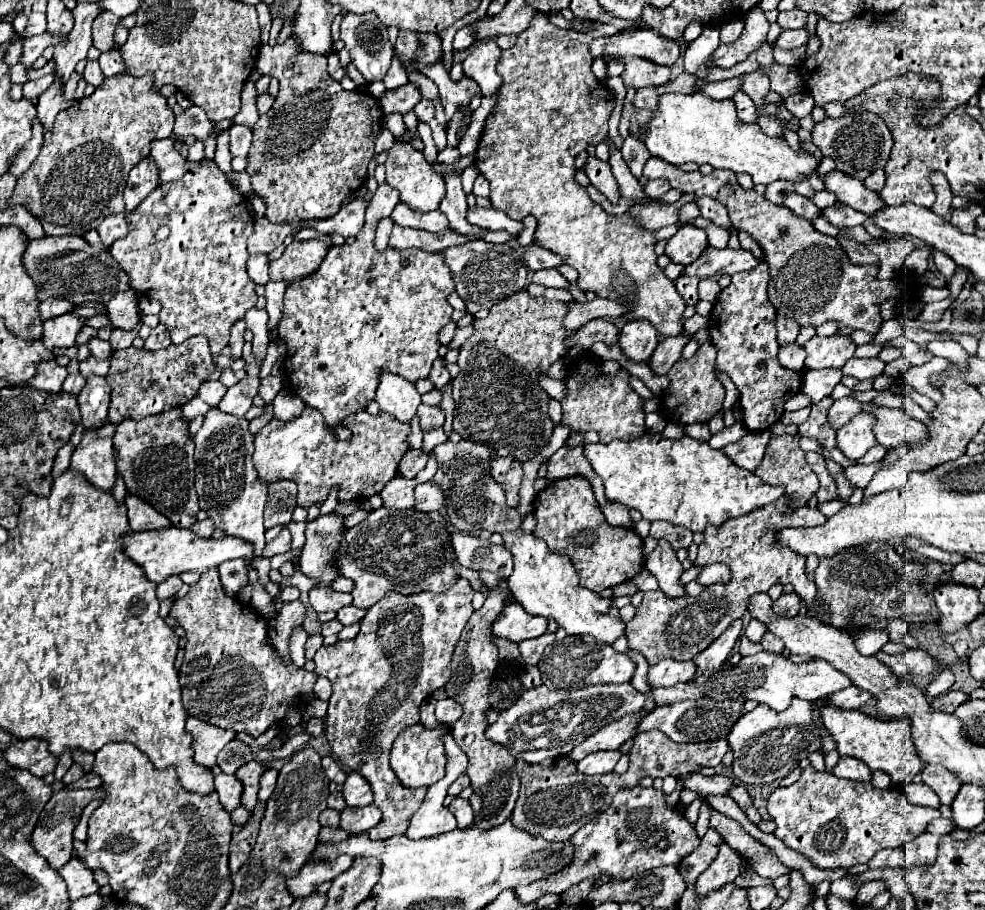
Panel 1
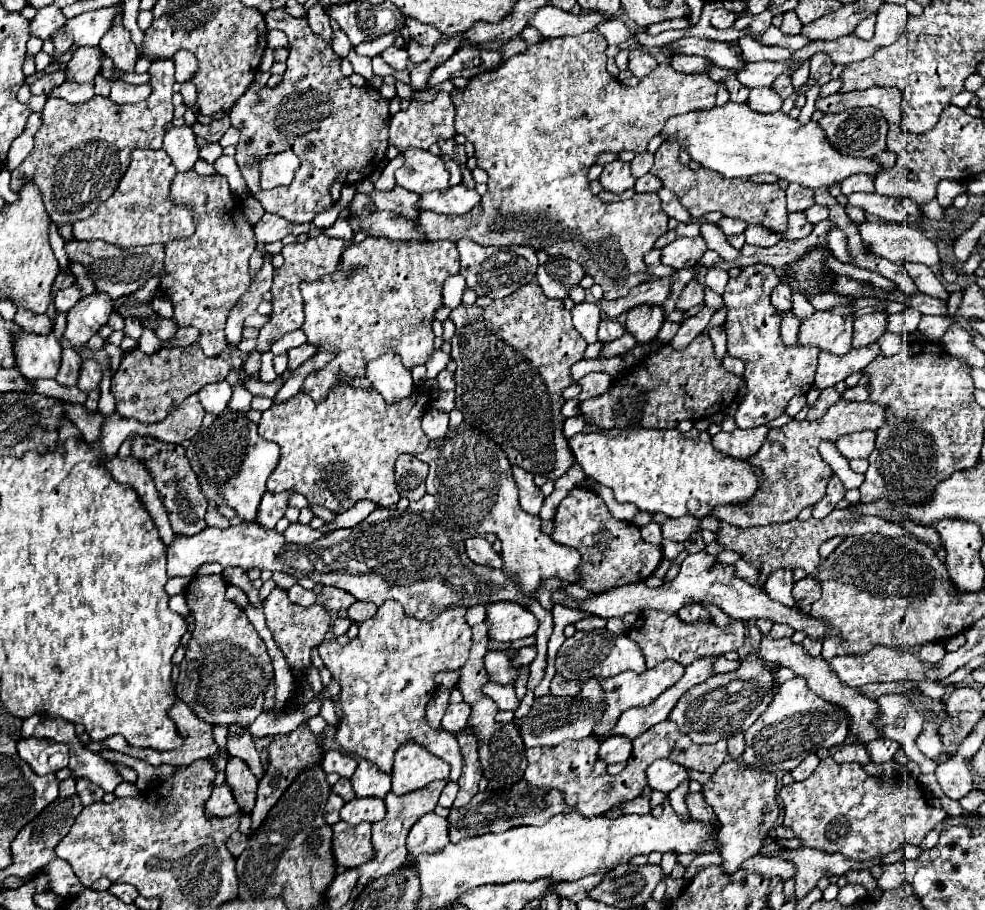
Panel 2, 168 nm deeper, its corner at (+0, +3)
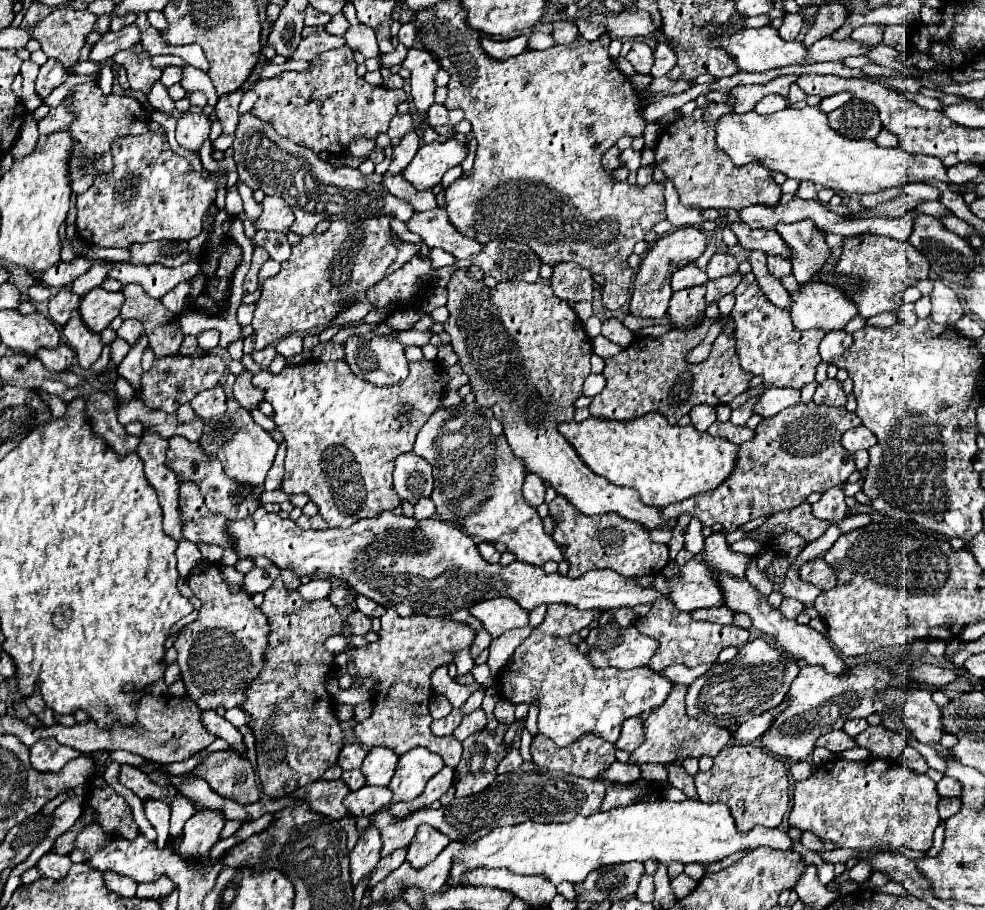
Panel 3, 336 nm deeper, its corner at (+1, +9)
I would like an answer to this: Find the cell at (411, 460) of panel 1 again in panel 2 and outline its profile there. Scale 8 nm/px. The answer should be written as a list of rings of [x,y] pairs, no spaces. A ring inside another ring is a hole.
[[[401,455],[395,461],[395,483],[401,497],[419,501],[425,495],[427,463],[417,461],[415,455]]]

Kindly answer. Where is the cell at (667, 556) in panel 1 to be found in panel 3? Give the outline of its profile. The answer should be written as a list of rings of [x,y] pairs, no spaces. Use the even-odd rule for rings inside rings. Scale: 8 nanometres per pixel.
[[[724,605],[718,609],[698,609],[690,613],[696,621],[712,621],[712,623],[720,623],[720,625],[730,625],[732,623],[732,611]]]

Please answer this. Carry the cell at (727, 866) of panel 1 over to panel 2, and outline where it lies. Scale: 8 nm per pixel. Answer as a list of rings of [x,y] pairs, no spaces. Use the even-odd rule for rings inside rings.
[[[735,759],[725,761],[711,779],[701,789],[705,803],[713,807],[719,819],[719,841],[721,841],[721,857],[723,869],[733,873],[741,867],[741,863],[759,853],[763,841],[769,837],[769,831],[775,827],[779,817],[779,801],[777,801],[777,777],[767,771],[749,769]]]

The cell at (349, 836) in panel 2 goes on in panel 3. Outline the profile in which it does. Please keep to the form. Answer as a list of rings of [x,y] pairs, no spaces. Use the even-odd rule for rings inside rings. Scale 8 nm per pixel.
[[[522,763],[514,771],[508,771],[504,775],[498,775],[496,781],[486,787],[486,791],[480,791],[478,795],[452,799],[450,805],[444,805],[440,809],[420,809],[404,819],[392,817],[386,809],[380,813],[374,813],[370,817],[356,819],[356,829],[362,833],[366,827],[378,827],[382,831],[382,857],[390,855],[396,849],[402,849],[404,845],[410,845],[416,827],[422,823],[432,825],[434,829],[442,831],[450,841],[460,843],[474,843],[476,839],[484,837],[494,827],[504,825],[518,825],[528,819],[540,821],[540,823],[562,823],[570,821],[576,815],[592,815],[598,813],[602,807],[602,799],[608,787],[616,787],[618,783],[606,783],[606,781],[590,781],[582,777],[572,777],[562,771],[550,771],[542,769],[534,763]]]

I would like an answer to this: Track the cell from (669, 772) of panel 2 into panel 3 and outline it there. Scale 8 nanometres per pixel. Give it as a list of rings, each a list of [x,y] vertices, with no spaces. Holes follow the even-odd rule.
[[[614,761],[600,779],[610,779],[610,781],[618,781],[618,783],[634,783],[640,779],[640,775],[642,775],[642,771],[638,765]]]

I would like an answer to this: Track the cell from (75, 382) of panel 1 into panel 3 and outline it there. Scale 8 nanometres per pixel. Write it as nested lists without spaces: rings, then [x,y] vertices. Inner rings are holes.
[[[60,343],[56,349],[38,351],[38,359],[48,371],[66,371],[74,359],[74,351],[66,343]]]

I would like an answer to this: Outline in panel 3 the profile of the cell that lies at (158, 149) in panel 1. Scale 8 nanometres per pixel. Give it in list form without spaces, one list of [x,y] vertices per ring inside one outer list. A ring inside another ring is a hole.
[[[184,113],[178,119],[176,127],[176,141],[186,151],[200,151],[202,143],[208,139],[210,133],[210,119],[204,113]]]

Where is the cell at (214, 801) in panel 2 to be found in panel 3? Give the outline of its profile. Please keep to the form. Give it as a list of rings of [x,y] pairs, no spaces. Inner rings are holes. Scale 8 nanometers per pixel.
[[[198,811],[186,821],[186,837],[176,851],[184,857],[204,857],[220,841],[222,827],[224,815],[218,815],[218,811]]]

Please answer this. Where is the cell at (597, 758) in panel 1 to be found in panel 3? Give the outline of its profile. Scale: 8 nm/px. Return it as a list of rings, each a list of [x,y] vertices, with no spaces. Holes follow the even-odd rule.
[[[630,717],[626,719],[626,723],[622,723],[622,731],[620,731],[620,739],[616,741],[616,749],[622,751],[634,751],[644,739],[644,731],[642,731],[642,717]]]

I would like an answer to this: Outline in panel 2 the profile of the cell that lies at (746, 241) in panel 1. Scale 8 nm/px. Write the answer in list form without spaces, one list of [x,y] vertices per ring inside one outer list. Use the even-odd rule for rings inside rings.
[[[749,225],[745,229],[745,237],[747,237],[747,243],[759,245],[759,247],[771,247],[781,239],[779,233],[771,231],[771,229],[763,227],[763,225]]]

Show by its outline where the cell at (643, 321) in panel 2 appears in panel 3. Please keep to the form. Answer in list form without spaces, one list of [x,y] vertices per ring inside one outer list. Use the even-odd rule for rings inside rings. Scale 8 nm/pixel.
[[[682,227],[660,237],[644,255],[642,265],[636,273],[634,291],[630,297],[630,315],[646,317],[646,319],[662,319],[668,311],[668,301],[672,297],[670,275],[680,267],[694,263],[704,253],[704,249],[706,249],[706,235],[698,227]]]

